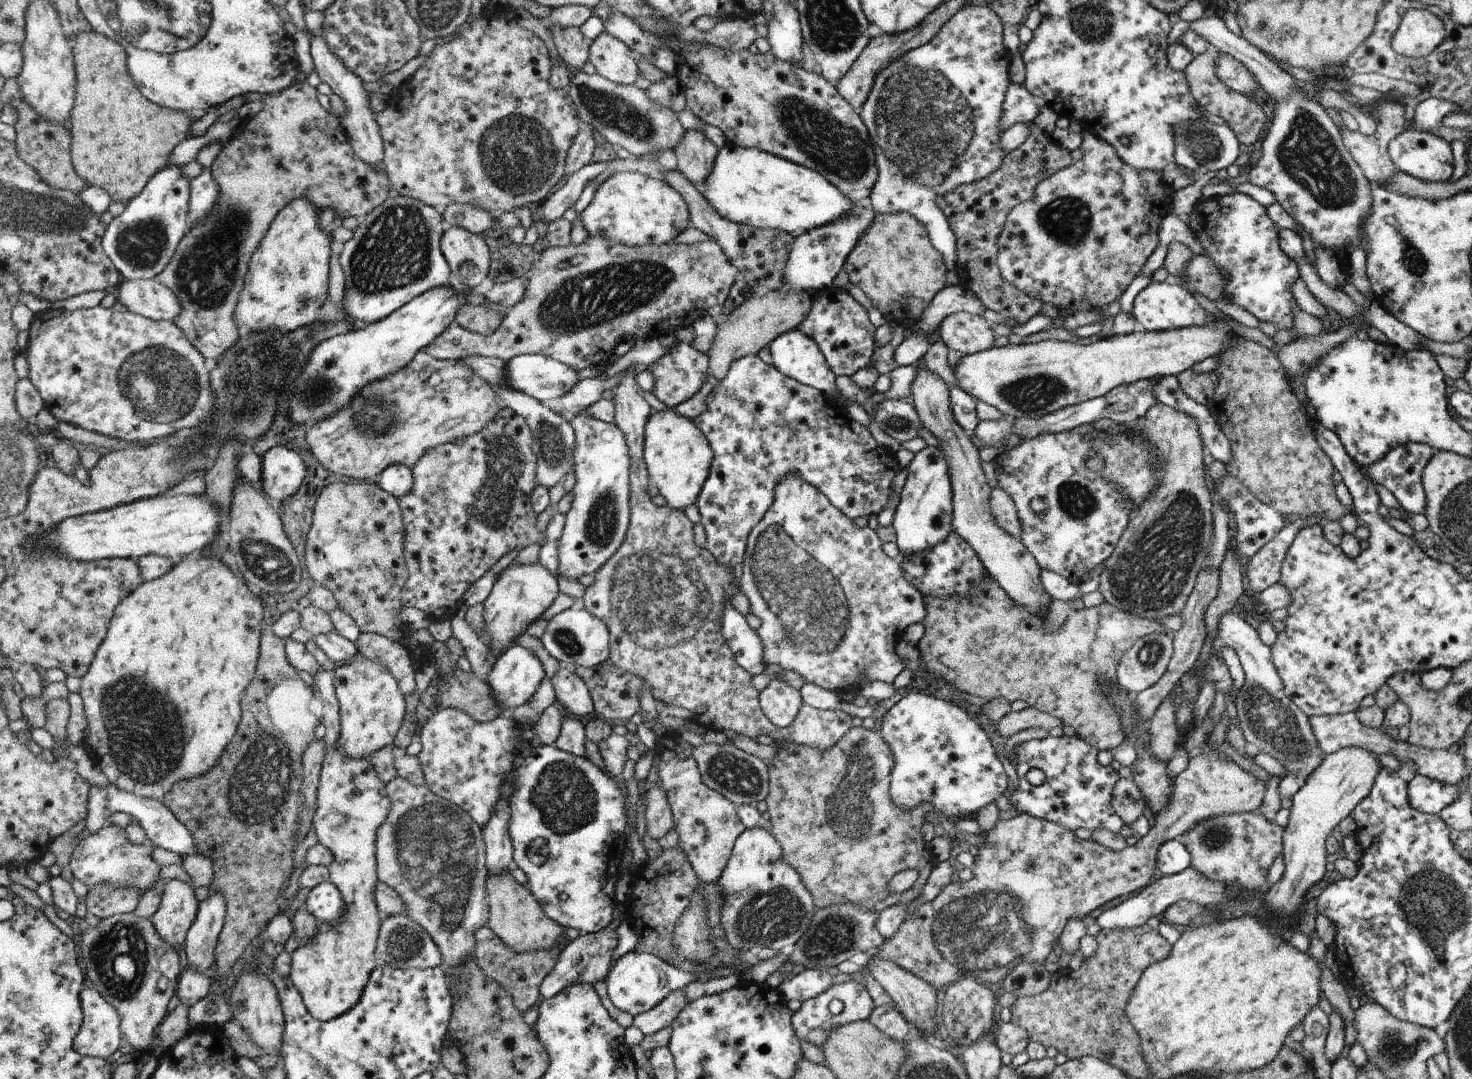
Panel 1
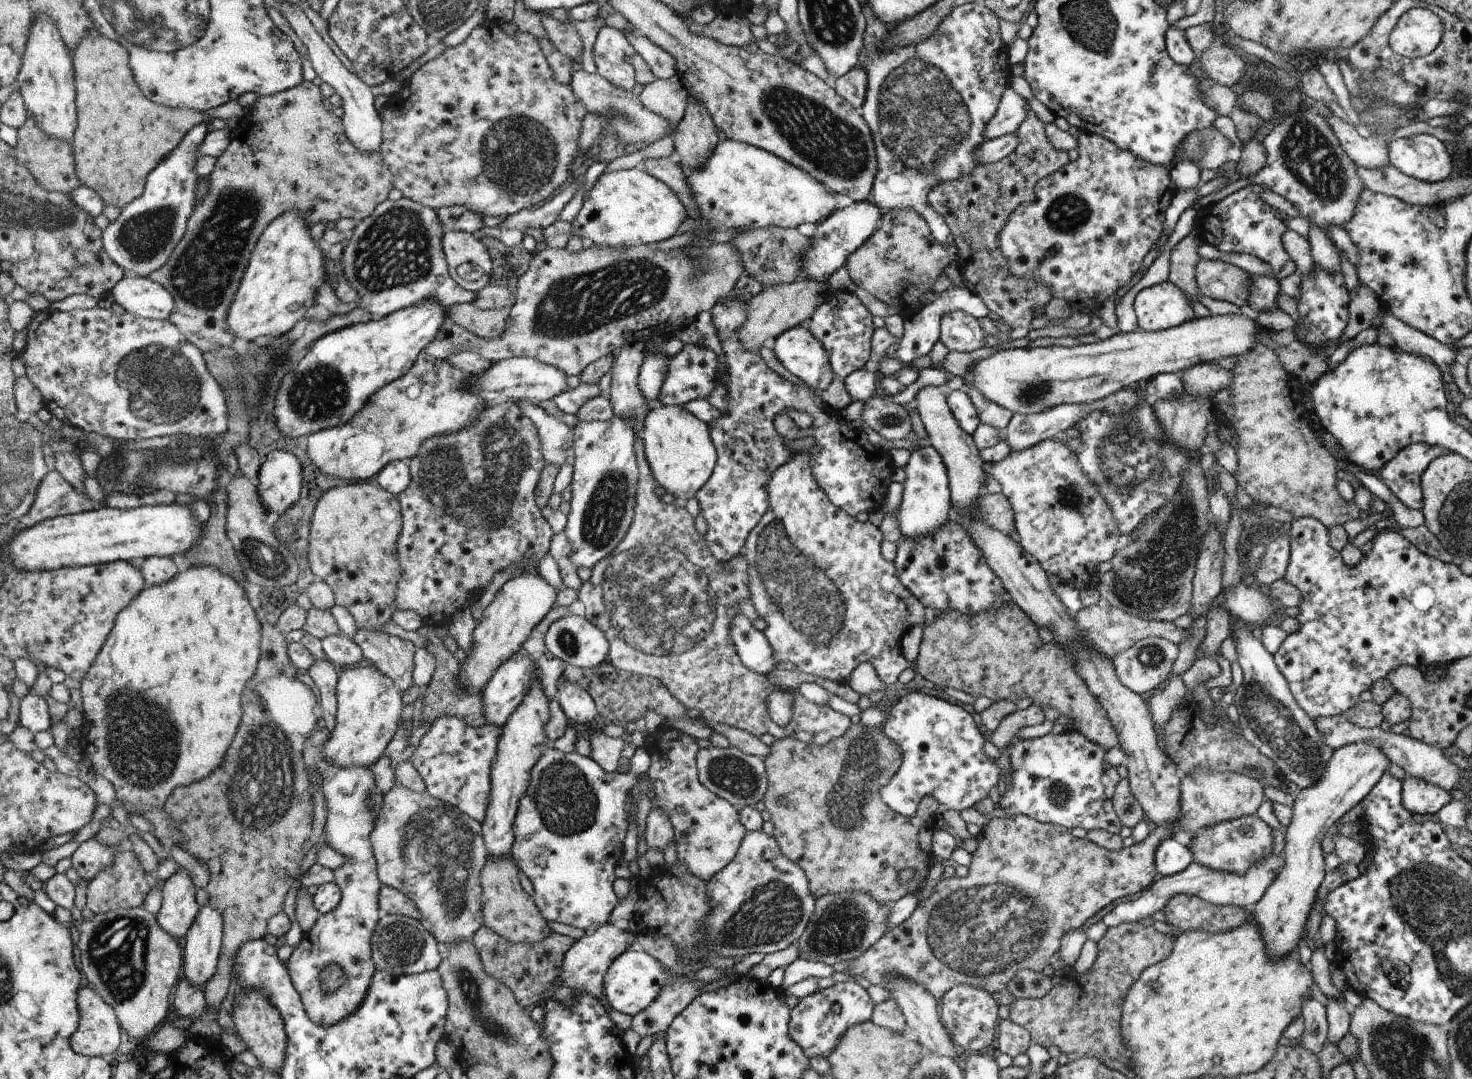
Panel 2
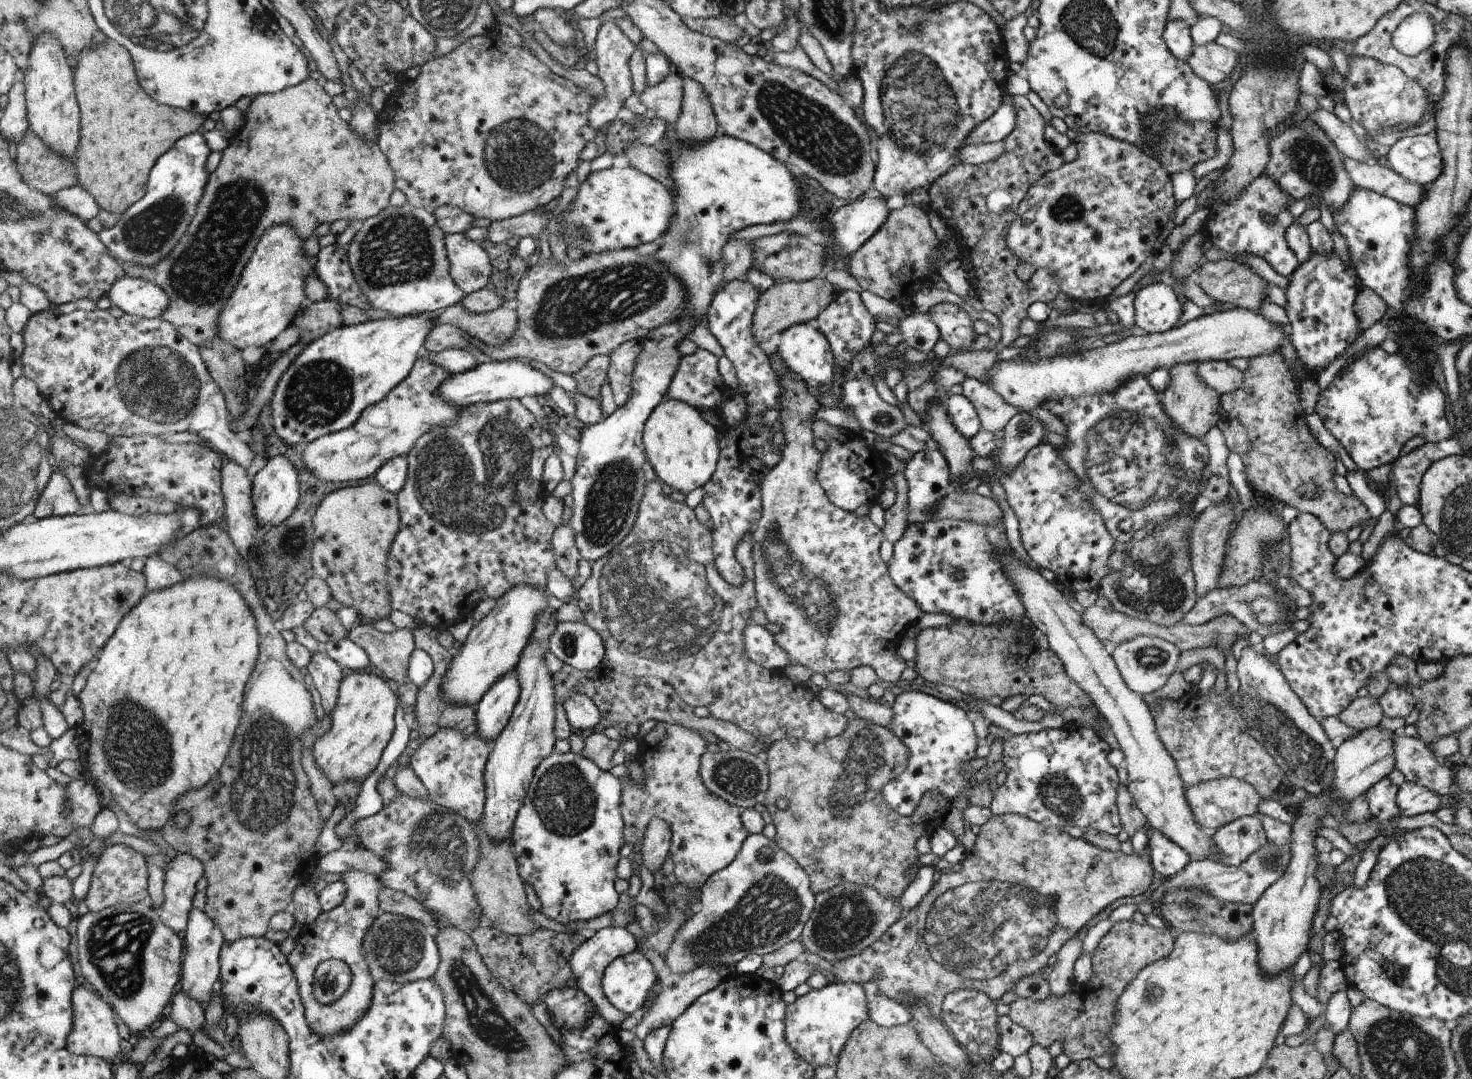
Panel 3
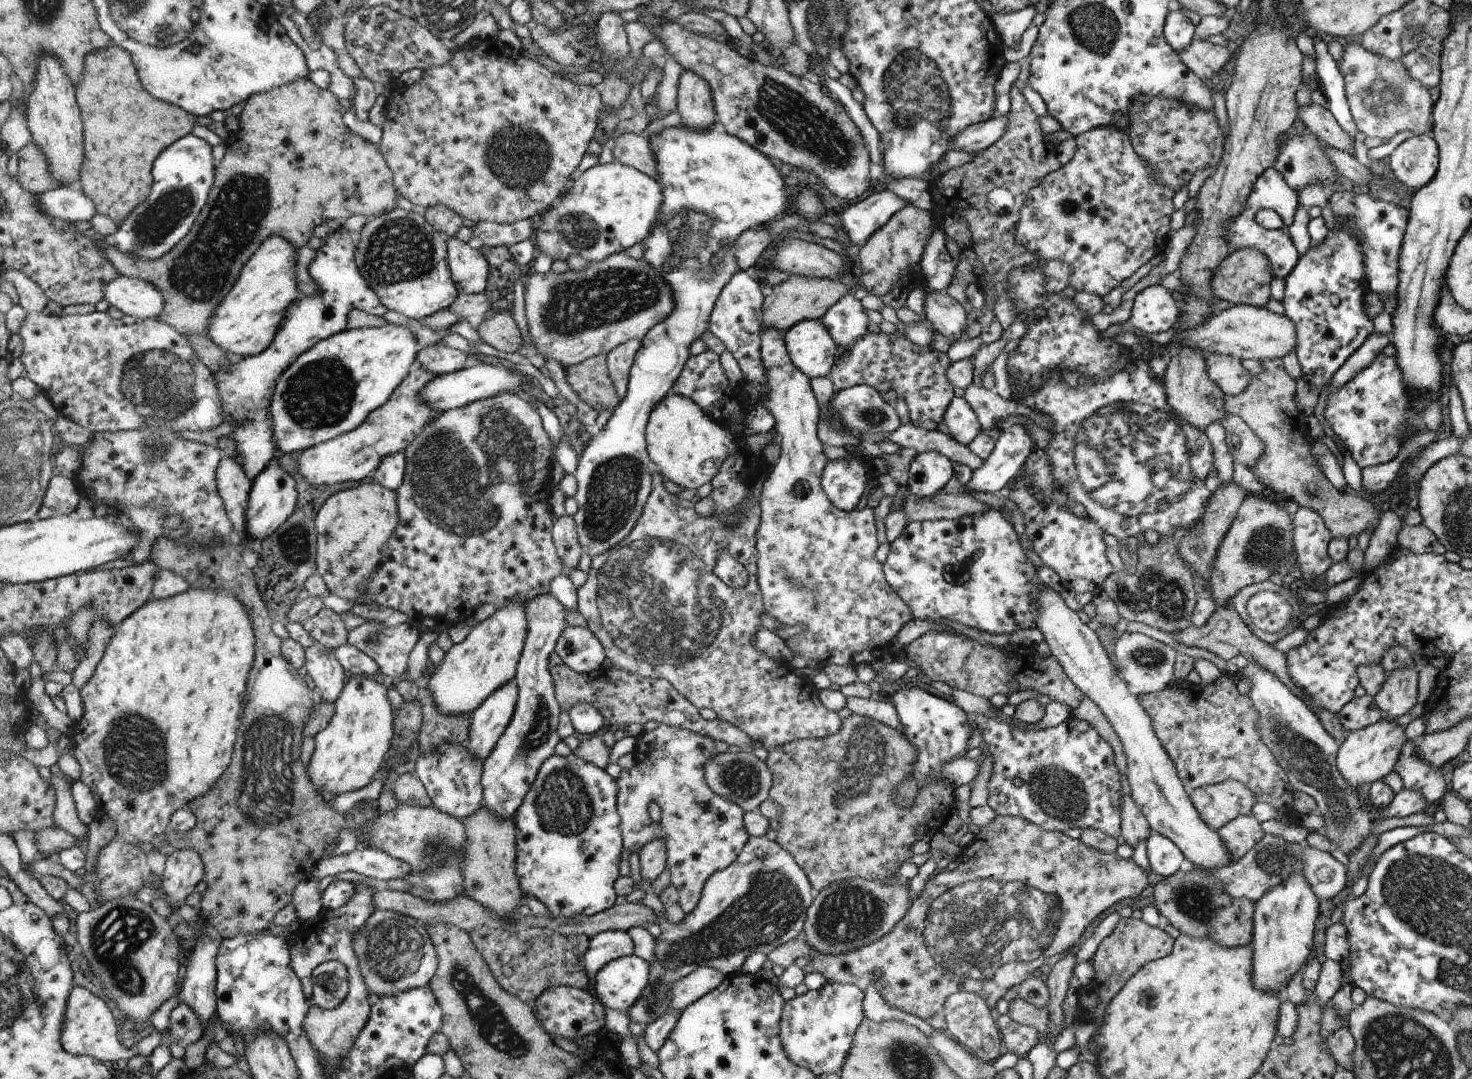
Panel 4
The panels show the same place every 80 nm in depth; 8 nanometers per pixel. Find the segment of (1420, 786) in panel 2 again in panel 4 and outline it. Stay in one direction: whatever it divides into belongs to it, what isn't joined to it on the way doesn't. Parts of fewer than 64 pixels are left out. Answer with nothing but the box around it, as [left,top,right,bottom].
[1238,662,1433,855]

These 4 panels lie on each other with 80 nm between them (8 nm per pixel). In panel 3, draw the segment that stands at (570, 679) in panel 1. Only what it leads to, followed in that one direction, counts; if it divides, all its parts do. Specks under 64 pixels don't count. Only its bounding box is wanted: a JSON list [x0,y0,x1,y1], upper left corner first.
[563,693,601,732]

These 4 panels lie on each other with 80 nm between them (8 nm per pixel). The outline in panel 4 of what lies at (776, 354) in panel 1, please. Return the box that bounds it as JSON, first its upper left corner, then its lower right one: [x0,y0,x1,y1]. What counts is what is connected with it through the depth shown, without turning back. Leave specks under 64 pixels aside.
[785,319,836,380]

